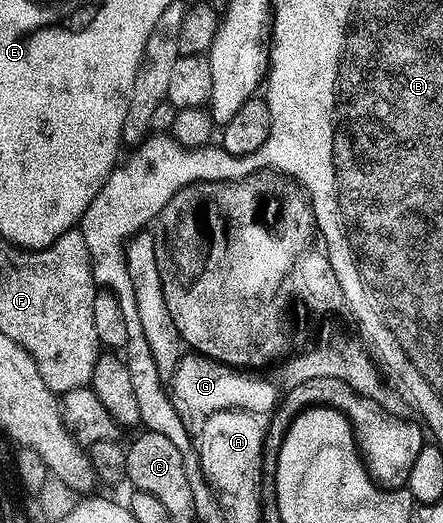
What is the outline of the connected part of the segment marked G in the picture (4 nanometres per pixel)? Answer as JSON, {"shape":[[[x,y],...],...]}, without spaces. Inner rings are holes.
{"shape":[[[185,352],[170,382],[170,396],[174,403],[174,411],[178,411],[178,419],[182,419],[182,427],[186,427],[188,433],[198,435],[206,419],[210,419],[210,415],[218,415],[218,411],[227,409],[271,414],[278,404],[276,385],[264,377],[256,376],[260,375],[204,357],[200,353]]]}

